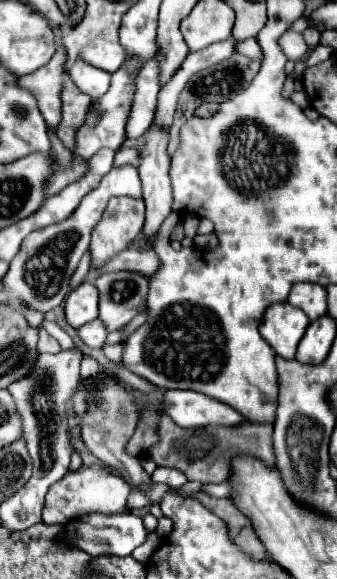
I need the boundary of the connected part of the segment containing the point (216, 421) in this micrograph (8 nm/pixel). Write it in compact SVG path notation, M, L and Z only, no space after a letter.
M167 390L163 394L161 412L169 414L169 418L181 428L235 426L245 422L245 418L231 406L191 390Z

